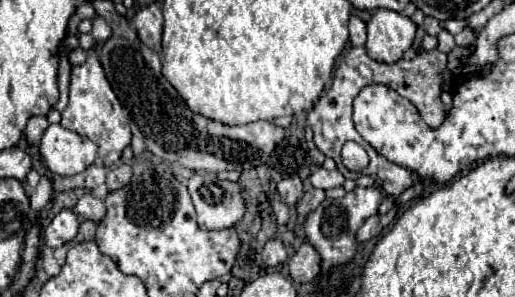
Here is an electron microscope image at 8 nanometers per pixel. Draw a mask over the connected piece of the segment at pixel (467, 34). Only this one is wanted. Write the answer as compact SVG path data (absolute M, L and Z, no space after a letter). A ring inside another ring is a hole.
M465 27L459 35L455 35L456 45L461 47L473 47L473 42L475 43L478 34L473 32L469 27Z

